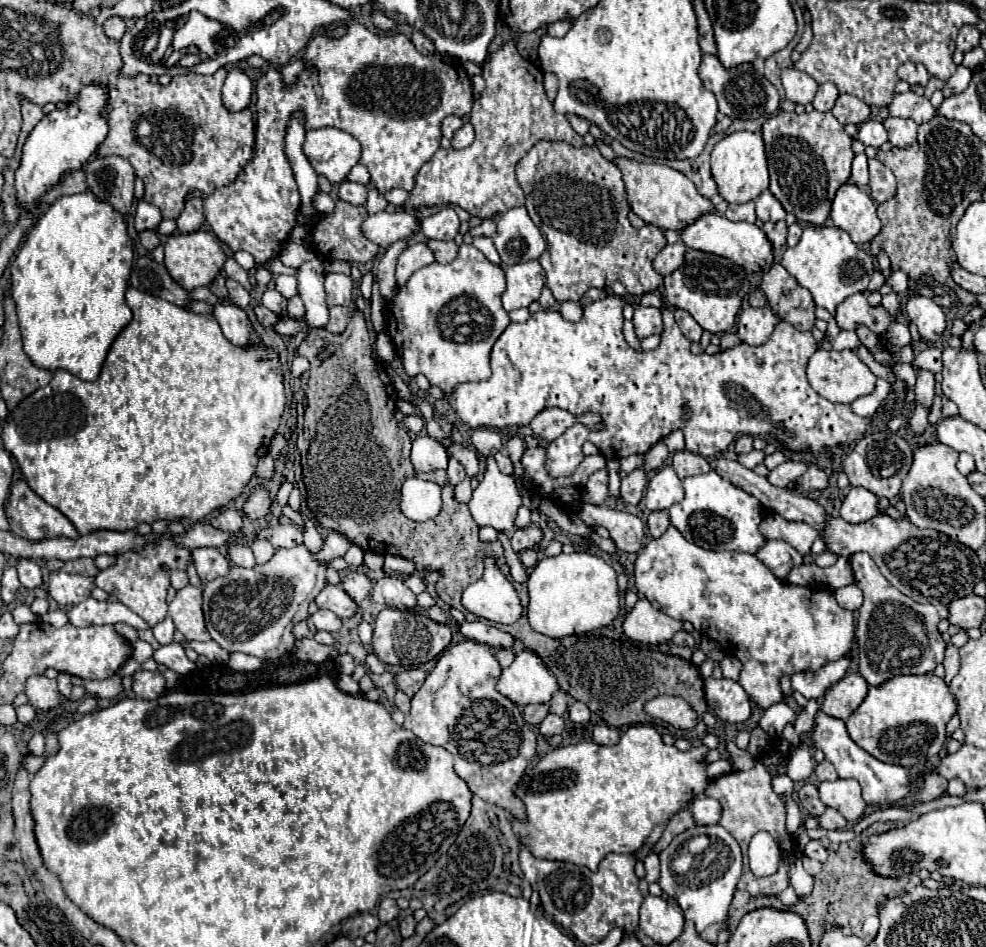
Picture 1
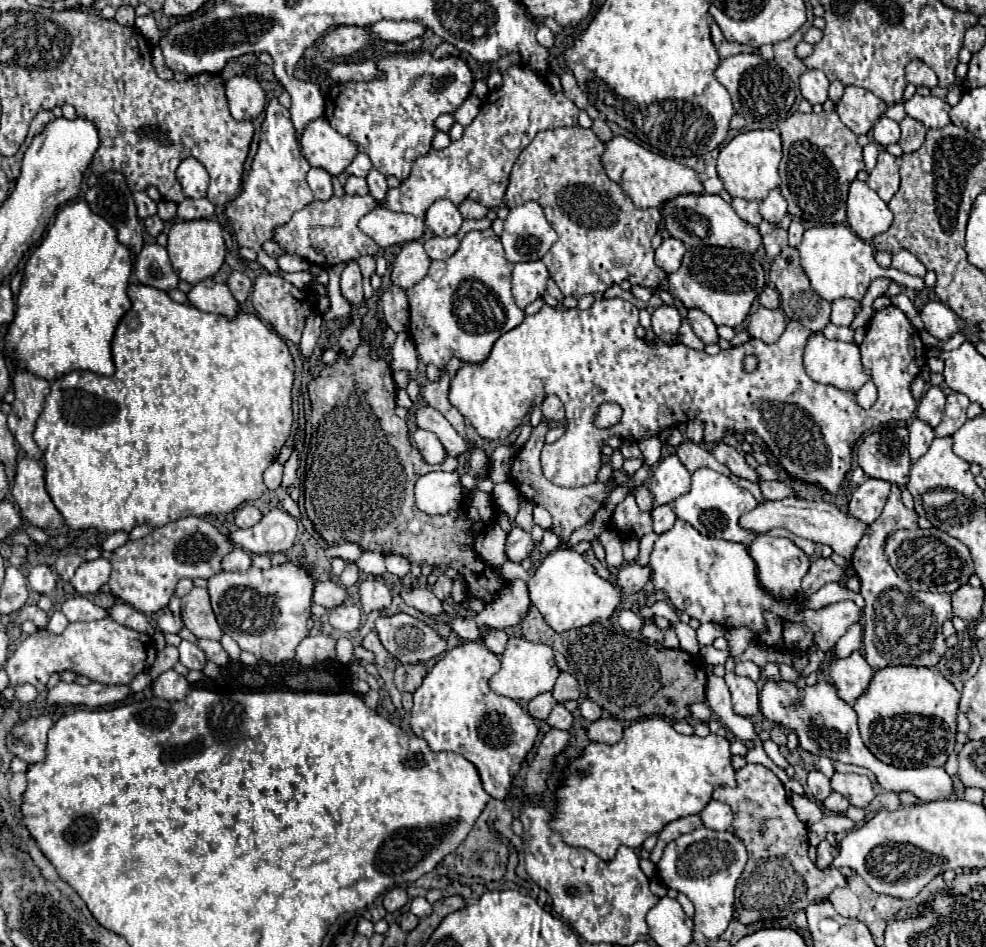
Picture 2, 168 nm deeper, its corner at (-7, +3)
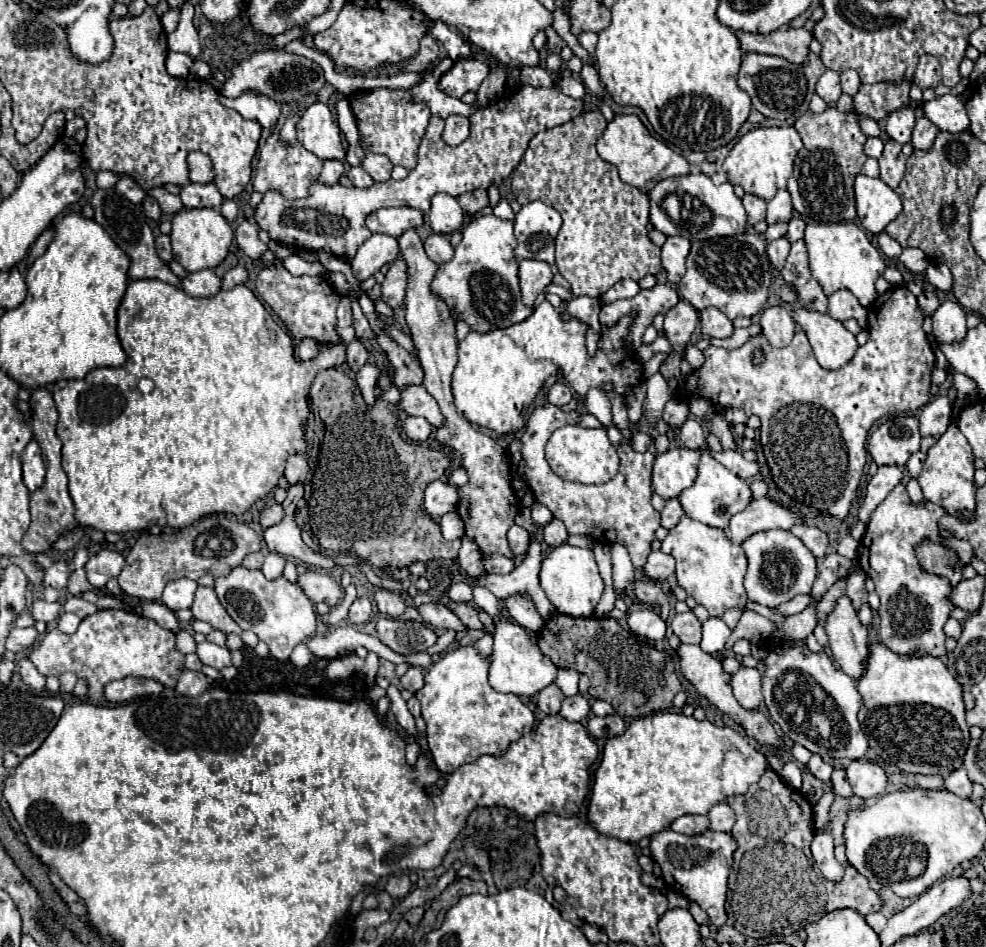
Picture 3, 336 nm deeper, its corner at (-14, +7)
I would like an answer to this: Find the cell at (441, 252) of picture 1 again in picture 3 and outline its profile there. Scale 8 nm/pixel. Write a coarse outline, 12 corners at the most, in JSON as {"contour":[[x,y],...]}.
{"contour":[[431,234],[425,252],[437,264],[453,258],[447,236]]}

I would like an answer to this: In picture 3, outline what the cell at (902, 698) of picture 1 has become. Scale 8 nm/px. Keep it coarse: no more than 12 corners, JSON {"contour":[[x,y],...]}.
{"contour":[[869,644],[861,730],[915,774],[963,764],[961,686],[935,656]]}

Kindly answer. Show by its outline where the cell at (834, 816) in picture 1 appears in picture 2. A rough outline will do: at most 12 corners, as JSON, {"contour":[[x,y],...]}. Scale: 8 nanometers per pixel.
{"contour":[[832,792],[824,800],[826,810],[844,814],[850,804],[844,796]]}

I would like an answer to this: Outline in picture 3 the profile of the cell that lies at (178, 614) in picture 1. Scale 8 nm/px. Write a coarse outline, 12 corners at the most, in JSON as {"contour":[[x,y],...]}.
{"contour":[[199,586],[191,612],[225,634],[241,634],[213,588]]}

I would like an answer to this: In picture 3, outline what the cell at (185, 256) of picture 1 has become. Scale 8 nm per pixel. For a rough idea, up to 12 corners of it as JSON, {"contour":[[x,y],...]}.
{"contour":[[215,208],[179,210],[173,258],[189,272],[219,266],[233,230]]}

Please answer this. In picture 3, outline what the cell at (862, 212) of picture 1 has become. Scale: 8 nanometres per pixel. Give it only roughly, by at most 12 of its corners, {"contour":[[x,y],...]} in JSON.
{"contour":[[855,178],[857,220],[879,234],[901,212],[881,178]]}

